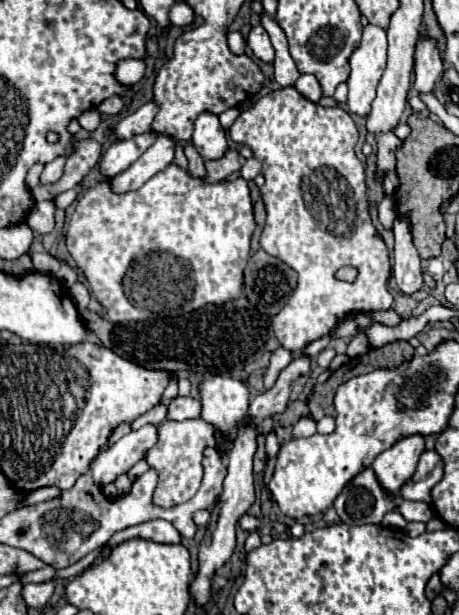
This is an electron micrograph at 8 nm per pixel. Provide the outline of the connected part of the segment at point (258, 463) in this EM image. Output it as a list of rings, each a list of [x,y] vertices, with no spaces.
[[[258,434],[258,450],[254,454],[254,472],[256,474],[264,468],[264,458],[266,458],[266,452],[264,452],[264,434]]]

